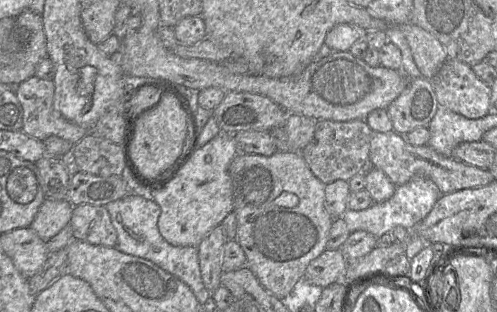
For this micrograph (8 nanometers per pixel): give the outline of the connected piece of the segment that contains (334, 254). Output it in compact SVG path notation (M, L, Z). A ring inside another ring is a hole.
M325 250L309 263L304 278L314 285L325 288L342 279L347 266L348 262L340 250Z

